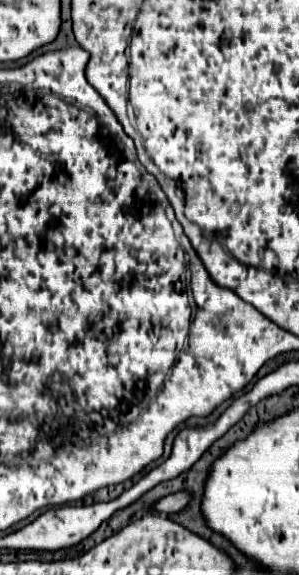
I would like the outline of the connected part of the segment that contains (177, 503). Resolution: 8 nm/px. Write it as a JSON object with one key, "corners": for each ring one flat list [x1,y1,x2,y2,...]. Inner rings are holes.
{"corners":[[173,493,173,495,167,495,167,497,159,499,157,503,153,503,153,513,159,513,159,515,177,513,177,511,181,511,187,503,189,503,189,495,187,495,187,493]]}

